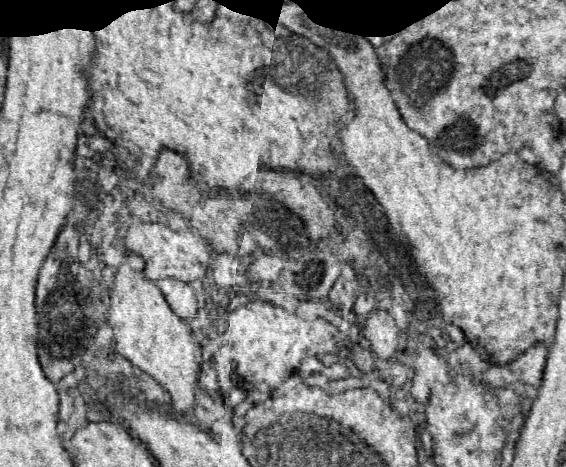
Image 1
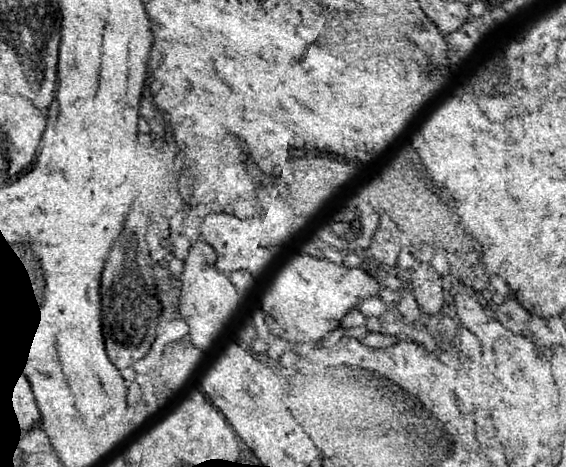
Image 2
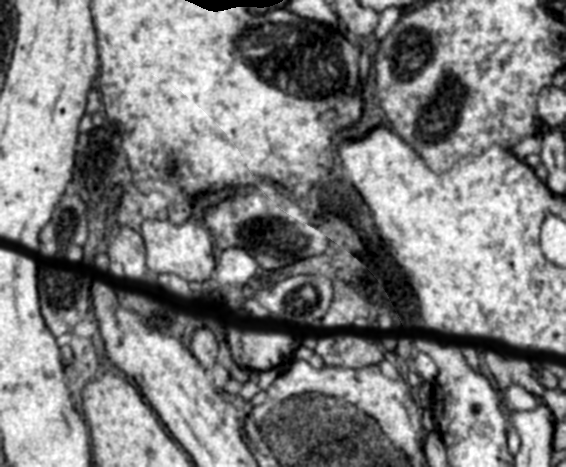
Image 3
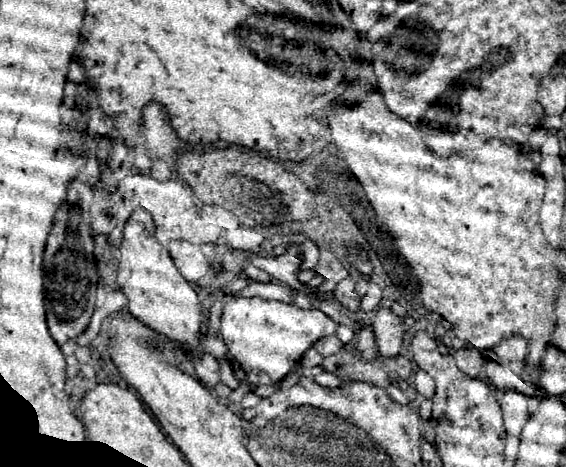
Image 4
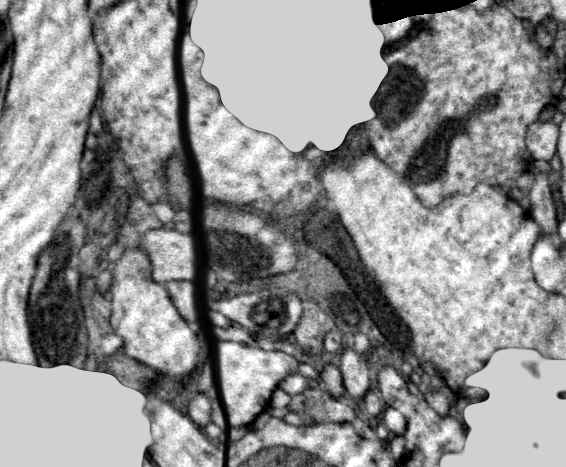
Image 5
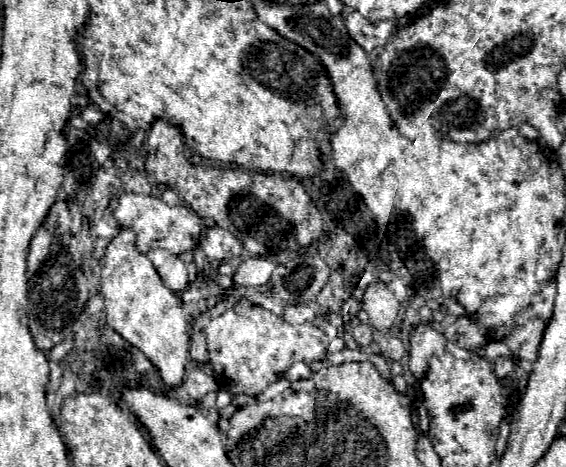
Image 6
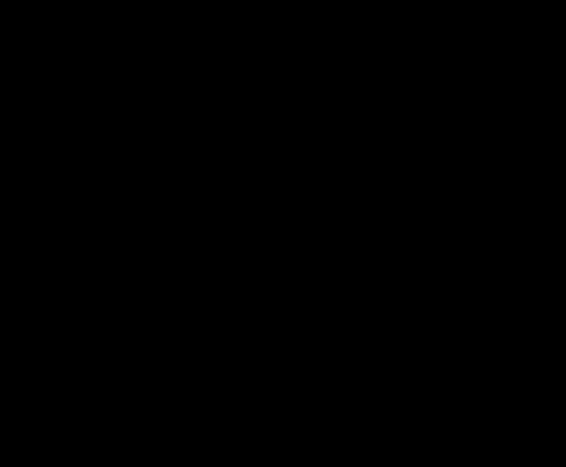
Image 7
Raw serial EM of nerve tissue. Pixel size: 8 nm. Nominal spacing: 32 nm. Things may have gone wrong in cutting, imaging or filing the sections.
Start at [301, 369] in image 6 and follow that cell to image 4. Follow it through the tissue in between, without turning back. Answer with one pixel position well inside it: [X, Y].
[312, 359]

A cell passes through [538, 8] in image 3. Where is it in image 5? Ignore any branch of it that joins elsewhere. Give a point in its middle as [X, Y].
[450, 111]

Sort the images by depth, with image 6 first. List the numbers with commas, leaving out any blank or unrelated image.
6, 1, 2, 4, 5, 3

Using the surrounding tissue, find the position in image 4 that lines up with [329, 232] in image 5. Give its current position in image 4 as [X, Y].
[341, 182]

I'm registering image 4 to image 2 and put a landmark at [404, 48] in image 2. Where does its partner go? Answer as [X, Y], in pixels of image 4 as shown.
[324, 48]

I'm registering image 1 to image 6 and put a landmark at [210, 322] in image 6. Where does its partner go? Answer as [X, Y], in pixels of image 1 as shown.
[219, 349]

